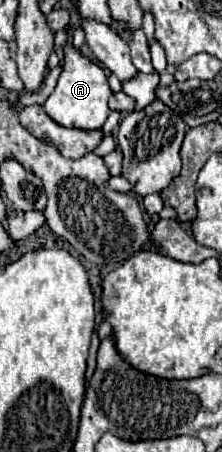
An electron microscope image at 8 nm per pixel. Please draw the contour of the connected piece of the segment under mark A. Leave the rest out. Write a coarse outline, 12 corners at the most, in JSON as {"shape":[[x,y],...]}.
{"shape":[[72,43],[44,111],[62,127],[100,129],[106,71]]}

